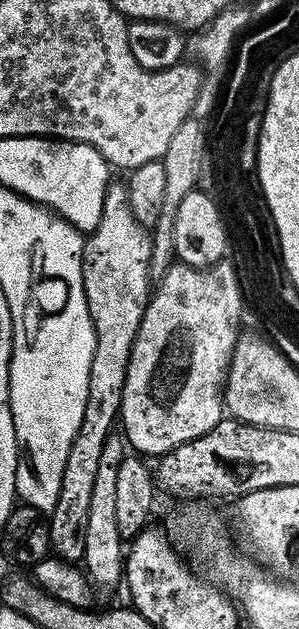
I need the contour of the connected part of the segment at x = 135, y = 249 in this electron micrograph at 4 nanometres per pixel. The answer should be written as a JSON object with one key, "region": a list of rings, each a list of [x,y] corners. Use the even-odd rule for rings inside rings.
{"region":[[[117,180],[110,181],[107,194],[104,195],[99,224],[93,232],[86,235],[81,255],[83,294],[87,298],[87,310],[91,314],[91,322],[95,330],[95,350],[87,378],[87,406],[83,406],[83,422],[79,422],[75,442],[71,442],[71,454],[67,454],[67,466],[63,466],[63,482],[59,482],[59,502],[55,502],[52,512],[47,516],[49,546],[52,555],[59,560],[81,562],[85,558],[87,514],[91,507],[91,494],[95,487],[99,458],[103,454],[103,442],[107,442],[121,414],[123,382],[127,382],[127,362],[131,358],[131,346],[135,346],[135,334],[139,334],[139,322],[143,322],[143,314],[151,295],[149,267],[152,242],[150,229],[144,228],[139,222],[131,206],[128,187],[122,181],[121,183]]]}

